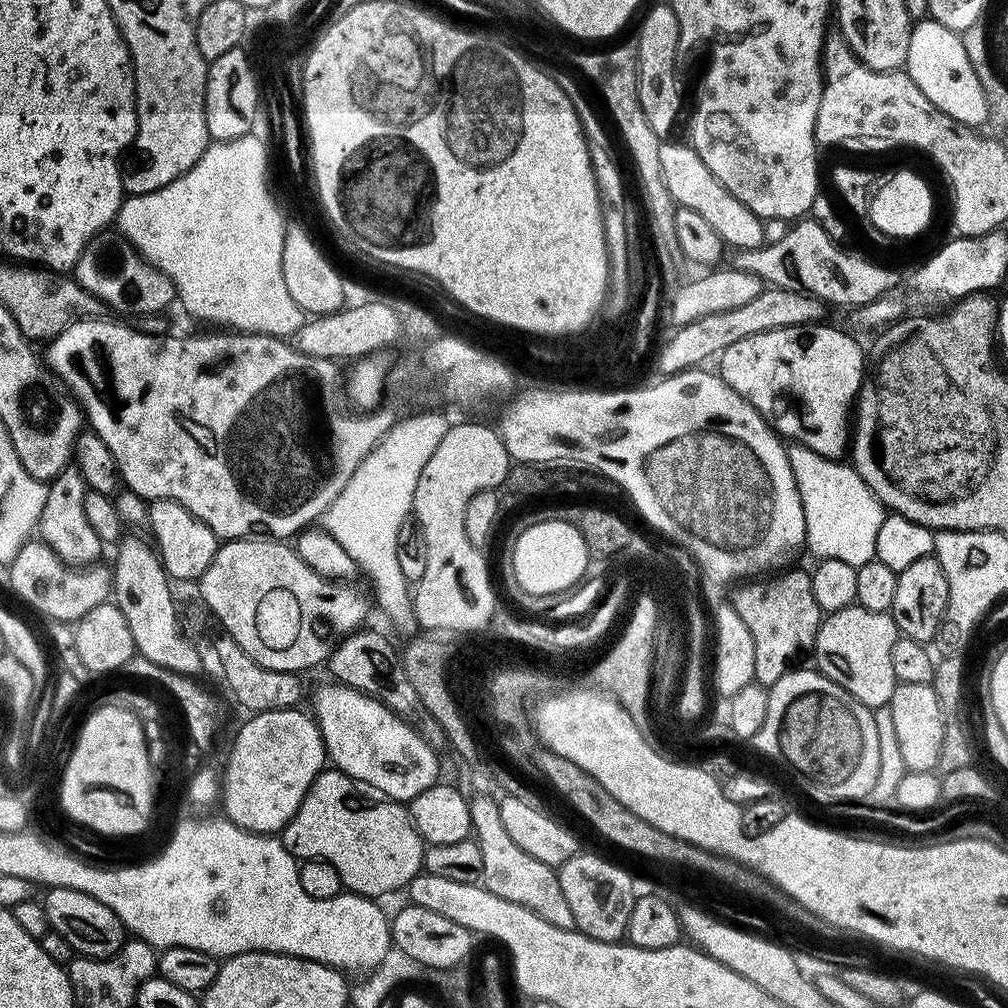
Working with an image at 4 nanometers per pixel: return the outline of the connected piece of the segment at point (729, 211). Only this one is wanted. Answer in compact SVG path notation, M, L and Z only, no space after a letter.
M661 143L658 150L658 162L662 166L660 176L672 199L679 207L689 208L700 214L723 238L725 245L732 247L733 244L733 249L739 250L758 248L765 243L765 221L761 220L759 216L755 216L746 206L742 206L742 202L738 202L738 198L734 198L734 194L727 192L718 182L718 178L714 178L714 174L710 174L710 170L706 170L706 162L702 162L702 158L698 158L696 151L687 143Z

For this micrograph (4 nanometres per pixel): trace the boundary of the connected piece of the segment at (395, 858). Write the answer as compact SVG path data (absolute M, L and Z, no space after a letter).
M320 772L306 798L302 798L298 814L284 828L282 839L286 850L301 861L319 858L330 862L338 870L341 885L358 896L381 898L387 892L407 889L424 867L426 849L412 825L409 809L387 798L371 804L352 788L354 782L344 772Z

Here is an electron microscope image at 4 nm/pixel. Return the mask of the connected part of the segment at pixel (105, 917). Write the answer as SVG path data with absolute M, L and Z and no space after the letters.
M69 888L47 889L46 897L42 900L45 916L51 931L62 934L66 942L70 942L73 953L82 956L92 956L96 960L105 960L107 956L113 956L124 944L126 929L123 922L98 898L90 894L82 894L82 890L70 890Z

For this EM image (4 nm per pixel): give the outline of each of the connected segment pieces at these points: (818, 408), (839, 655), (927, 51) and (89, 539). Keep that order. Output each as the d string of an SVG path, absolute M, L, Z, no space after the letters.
M824 323L750 334L720 353L718 374L763 414L777 436L839 461L850 448L850 417L866 375L866 352L854 337Z
M859 606L843 608L820 621L814 649L815 667L867 708L883 708L891 704L898 683L891 657L897 637L896 624L888 612L871 612Z
M925 18L915 21L910 34L910 46L906 50L904 68L908 77L957 125L973 130L987 125L986 95L983 94L982 82L978 78L975 66L966 54L966 46L961 33L942 26L942 22Z
M75 466L66 467L57 474L55 480L47 485L47 490L46 506L42 506L38 525L39 539L48 544L65 564L69 566L92 566L92 563L100 556L102 545L98 534L94 534L94 529L86 518L84 475Z

